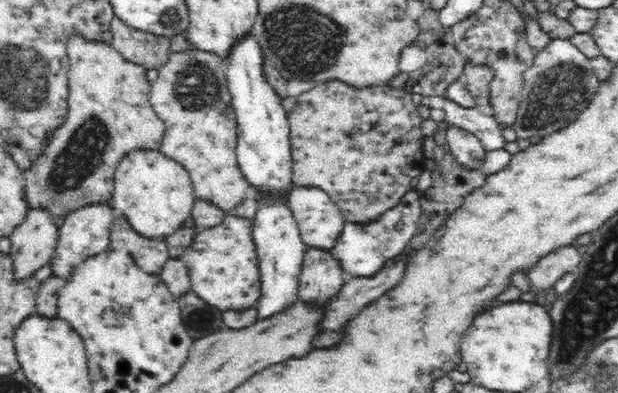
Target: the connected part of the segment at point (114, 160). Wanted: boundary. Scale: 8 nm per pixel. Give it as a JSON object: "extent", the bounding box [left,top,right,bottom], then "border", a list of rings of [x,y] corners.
{"extent":[25,35,165,217],"border":[[[72,35],[68,39],[68,62],[68,122],[55,131],[39,161],[25,173],[25,197],[30,208],[46,207],[56,217],[66,216],[87,203],[110,202],[118,161],[128,150],[136,150],[136,146],[158,150],[165,126],[149,101],[151,83],[146,79],[146,69],[125,59],[110,43]]]}

